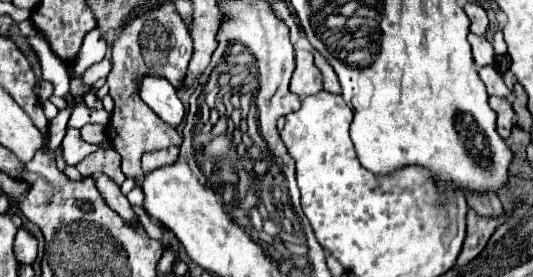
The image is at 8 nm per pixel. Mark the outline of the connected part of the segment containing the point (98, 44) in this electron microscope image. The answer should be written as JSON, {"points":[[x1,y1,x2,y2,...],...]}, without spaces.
{"points":[[92,29,86,37,84,43,80,47,80,53,76,57,76,77,82,75,84,69,88,69,90,65,102,61,106,55,106,41,102,39,102,35,98,33,98,29]]}

